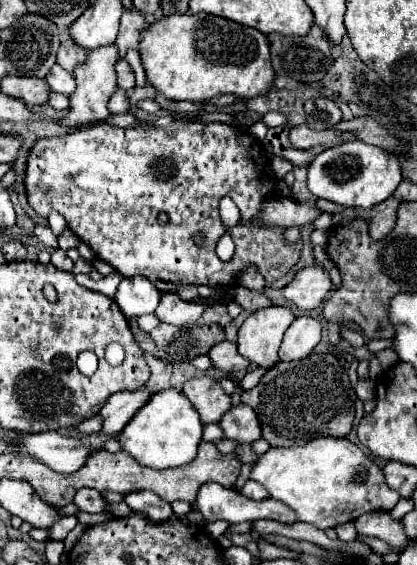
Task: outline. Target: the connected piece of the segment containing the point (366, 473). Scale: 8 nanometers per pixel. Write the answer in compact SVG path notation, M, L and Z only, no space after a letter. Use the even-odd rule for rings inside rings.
M317 438L299 448L271 448L263 456L259 456L259 460L255 462L255 466L251 470L251 480L265 486L271 498L287 504L297 514L299 522L313 524L319 530L327 530L327 528L333 528L335 524L343 524L343 522L353 522L365 512L373 512L373 510L389 512L401 498L395 490L391 490L385 484L383 470L377 468L377 464L373 460L369 460L347 438Z

